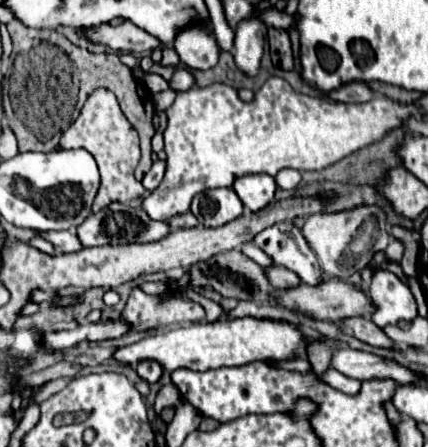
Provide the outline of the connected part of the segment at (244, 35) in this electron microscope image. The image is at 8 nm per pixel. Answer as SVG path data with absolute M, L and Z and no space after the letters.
M245 19L235 29L233 57L237 67L249 77L255 77L259 73L265 35L267 27L259 19Z

